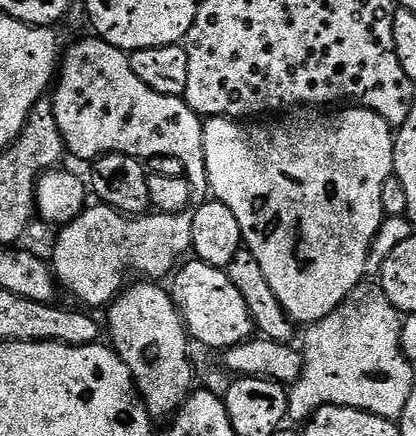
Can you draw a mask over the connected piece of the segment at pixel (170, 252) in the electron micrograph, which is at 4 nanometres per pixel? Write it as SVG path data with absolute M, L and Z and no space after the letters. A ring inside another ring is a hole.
M98 202L95 205L95 208L87 207L70 223L61 225L59 232L62 233L54 244L52 259L59 285L65 291L67 288L79 300L77 303L87 309L109 306L127 283L129 272L139 272L142 278L169 277L179 261L191 251L193 211L126 216L107 204Z

